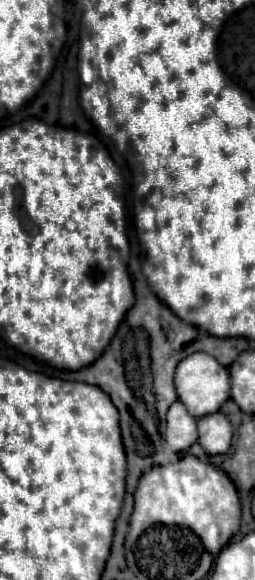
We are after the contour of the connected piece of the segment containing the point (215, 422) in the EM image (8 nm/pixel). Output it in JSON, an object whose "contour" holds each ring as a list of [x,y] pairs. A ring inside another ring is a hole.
{"contour":[[[221,411],[197,419],[197,427],[199,427],[199,443],[209,455],[229,451],[233,441],[233,425]]]}

